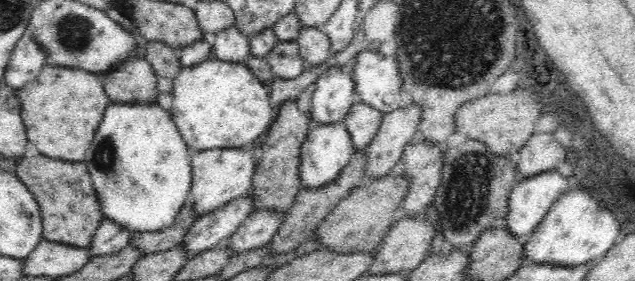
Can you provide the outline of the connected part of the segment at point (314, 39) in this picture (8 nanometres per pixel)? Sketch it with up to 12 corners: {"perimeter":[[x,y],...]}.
{"perimeter":[[303,26],[299,54],[313,66],[332,53],[322,28]]}

